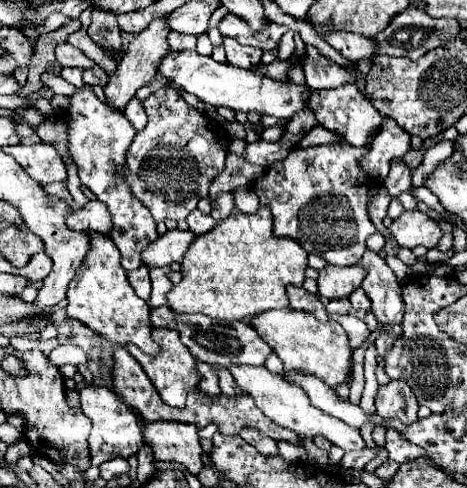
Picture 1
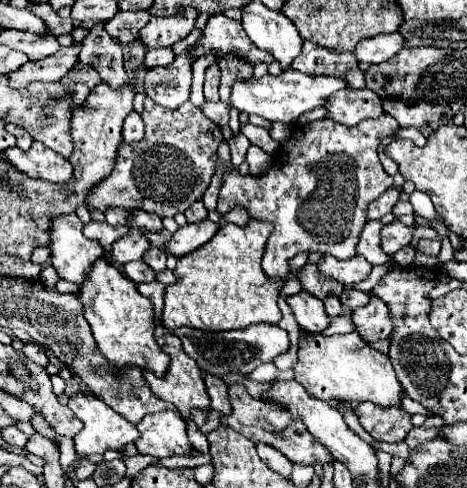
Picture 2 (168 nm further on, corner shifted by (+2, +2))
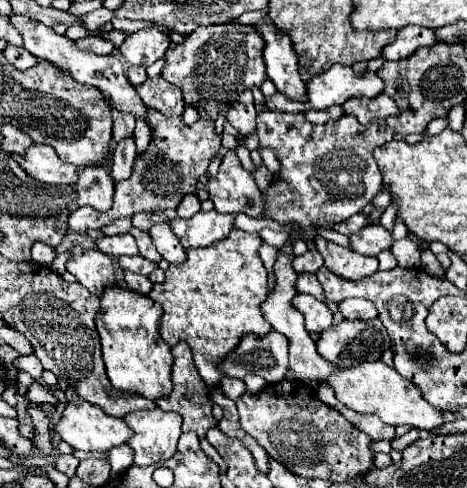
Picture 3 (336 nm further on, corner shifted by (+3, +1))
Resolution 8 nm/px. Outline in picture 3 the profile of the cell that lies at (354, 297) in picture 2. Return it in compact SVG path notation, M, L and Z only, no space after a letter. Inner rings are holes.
M352 297L352 299L338 303L338 309L342 311L346 319L374 319L378 315L372 301L360 299L360 297Z

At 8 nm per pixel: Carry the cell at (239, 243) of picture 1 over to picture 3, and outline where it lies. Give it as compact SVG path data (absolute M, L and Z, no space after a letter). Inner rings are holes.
M232 229L226 239L212 243L210 247L188 249L186 261L170 265L166 269L166 281L154 285L148 295L164 309L160 337L170 347L178 341L190 345L196 369L208 387L220 383L220 357L234 349L242 333L264 335L272 329L260 313L260 301L264 301L264 293L268 293L268 273L258 255L262 243L260 235Z

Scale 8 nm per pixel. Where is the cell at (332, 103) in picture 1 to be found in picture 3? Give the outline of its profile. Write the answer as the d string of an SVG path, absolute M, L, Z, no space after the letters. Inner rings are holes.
M376 95L376 97L352 97L350 101L346 101L342 105L344 115L352 115L356 117L362 125L370 123L378 117L388 117L388 115L396 115L396 103L388 97L388 95Z

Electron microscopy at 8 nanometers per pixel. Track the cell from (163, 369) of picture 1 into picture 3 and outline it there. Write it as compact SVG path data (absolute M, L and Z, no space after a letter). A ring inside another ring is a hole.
M178 343L172 347L172 355L174 355L174 367L172 367L172 383L174 383L174 389L168 397L162 397L156 401L156 405L162 409L162 411L176 411L184 417L184 429L186 431L196 431L200 437L204 437L204 433L210 429L210 427L216 427L216 419L212 417L212 401L208 397L208 387L206 383L202 381L202 377L198 375L196 371L196 365L192 361L192 353L188 349L188 345L184 343Z

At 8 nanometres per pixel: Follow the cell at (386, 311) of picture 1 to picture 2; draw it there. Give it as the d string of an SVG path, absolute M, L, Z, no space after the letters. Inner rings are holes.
M371 298L371 302L367 306L353 310L351 322L355 326L355 332L367 344L389 338L391 328L393 328L393 324L389 320L389 308L379 298Z

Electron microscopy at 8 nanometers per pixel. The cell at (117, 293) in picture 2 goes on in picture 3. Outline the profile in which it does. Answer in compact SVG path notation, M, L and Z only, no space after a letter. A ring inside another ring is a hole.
M118 285L104 287L100 297L100 311L96 315L96 329L102 343L102 357L110 383L122 391L134 391L148 399L166 397L172 391L170 347L158 335L160 305L150 297Z

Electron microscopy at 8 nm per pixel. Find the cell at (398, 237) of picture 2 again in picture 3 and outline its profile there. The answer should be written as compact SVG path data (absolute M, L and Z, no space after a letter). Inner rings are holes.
M368 225L368 229L360 229L358 233L354 233L350 237L352 249L360 255L368 255L368 257L376 257L382 251L392 249L392 231L388 231L382 225Z

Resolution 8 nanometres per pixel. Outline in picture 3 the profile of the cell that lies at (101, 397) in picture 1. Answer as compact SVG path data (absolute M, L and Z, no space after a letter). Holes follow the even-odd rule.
M72 399L66 403L66 409L62 413L62 419L54 425L56 433L62 441L72 445L80 451L110 451L112 447L118 447L126 443L132 437L132 429L124 425L124 419L116 419L106 415L100 407L84 401L84 399Z

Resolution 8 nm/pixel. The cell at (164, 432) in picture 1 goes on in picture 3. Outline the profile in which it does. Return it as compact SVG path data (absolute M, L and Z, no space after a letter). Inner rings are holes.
M162 409L130 413L126 425L134 431L128 445L134 449L134 465L146 467L170 459L176 453L178 437L182 435L182 417Z

